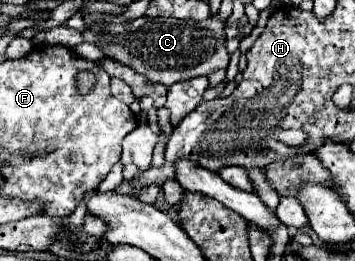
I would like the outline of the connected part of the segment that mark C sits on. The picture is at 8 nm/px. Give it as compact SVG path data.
M139 17L127 23L93 23L89 31L83 33L85 41L95 43L111 59L133 67L137 73L147 77L153 83L163 83L171 87L177 81L187 81L201 75L211 75L213 71L227 69L229 51L225 47L225 23L217 17L205 21L179 21L163 17Z

